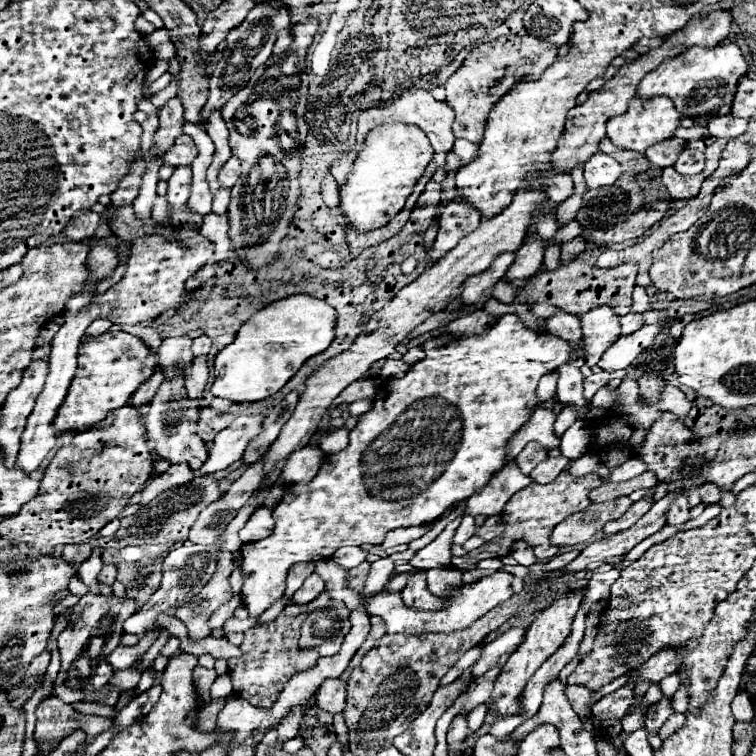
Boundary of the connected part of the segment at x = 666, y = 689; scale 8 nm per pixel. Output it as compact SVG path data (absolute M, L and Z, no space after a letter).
M673 673L673 675L667 675L661 683L659 683L659 687L661 687L661 693L663 693L663 697L673 697L673 693L677 691L677 687L679 687L679 677Z

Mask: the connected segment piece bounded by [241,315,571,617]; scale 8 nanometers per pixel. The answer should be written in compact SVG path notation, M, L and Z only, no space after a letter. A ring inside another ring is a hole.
M503 315L495 325L491 325L485 333L481 335L463 335L459 337L457 341L449 343L449 345L443 345L443 347L435 347L435 349L429 349L425 359L415 363L411 367L411 371L403 377L403 379L389 379L385 389L383 389L383 395L385 397L377 397L375 403L373 403L373 409L369 413L363 413L361 415L361 421L357 423L357 427L349 433L349 445L335 453L335 455L329 455L325 459L325 463L321 465L319 473L315 475L315 479L307 486L294 486L291 489L287 489L283 493L283 499L277 503L277 507L273 509L273 519L275 519L275 529L273 533L267 537L267 539L261 539L257 543L247 543L241 547L241 555L243 555L243 591L241 591L241 597L245 601L245 607L249 611L251 617L257 617L261 615L265 609L269 609L277 599L281 599L281 595L285 593L285 579L287 579L287 573L289 569L295 565L295 563L301 563L301 561L319 561L319 559L327 559L331 557L339 547L345 547L345 545L363 545L363 543L373 543L373 545L381 545L385 535L391 531L391 529L397 529L397 527L413 527L413 525L423 525L423 523L433 523L437 521L449 507L453 507L455 503L461 503L465 501L467 497L479 493L479 489L483 489L483 485L487 485L487 481L505 465L505 445L507 441L527 423L527 417L531 413L531 407L535 403L535 389L539 385L539 379L549 373L549 371L555 371L559 369L559 365L567 363L569 361L569 355L571 355L571 343L563 341L561 337L555 337L555 335L541 335L541 333L535 333L535 331L527 331L521 323L519 323L519 317L517 315ZM393 471L401 471L403 479L385 479L385 473L393 473Z

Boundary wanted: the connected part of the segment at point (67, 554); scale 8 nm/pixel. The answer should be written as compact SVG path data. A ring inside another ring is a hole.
M79 543L79 545L67 545L63 551L63 559L69 561L75 569L91 555L93 545L91 543Z

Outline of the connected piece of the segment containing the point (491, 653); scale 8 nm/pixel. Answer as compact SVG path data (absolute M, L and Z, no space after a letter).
M515 627L515 629L509 629L509 631L501 633L501 635L495 637L493 641L489 641L489 643L485 645L485 649L483 649L481 659L473 665L471 675L473 675L473 677L479 677L479 675L487 673L487 671L493 669L493 667L503 667L503 665L507 663L507 657L509 657L515 649L519 649L519 645L523 643L523 633L525 633L525 631L527 631L527 629Z

